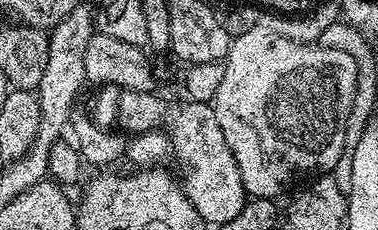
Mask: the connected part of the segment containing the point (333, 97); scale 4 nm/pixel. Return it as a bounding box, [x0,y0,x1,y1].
[212,25,357,200]

